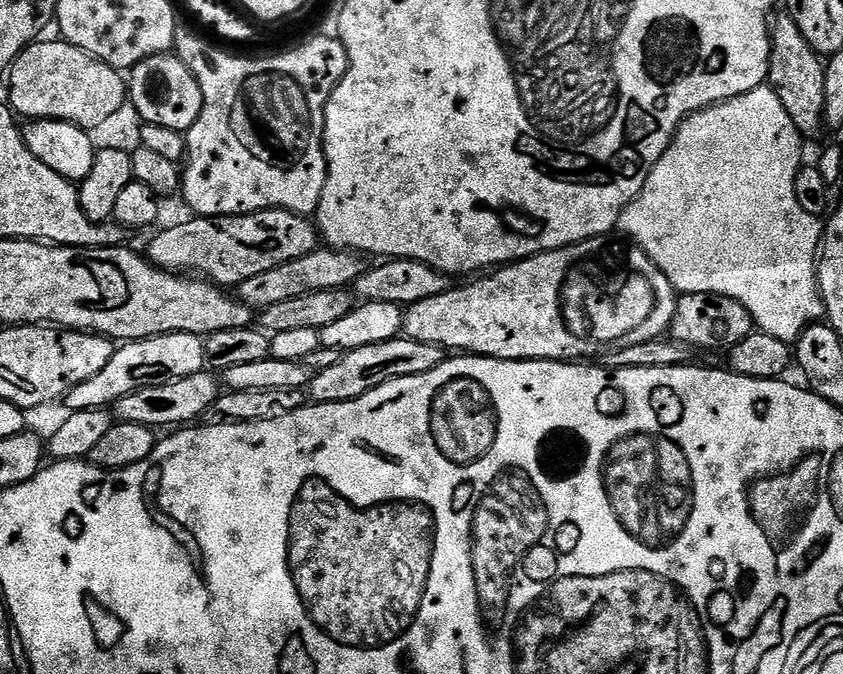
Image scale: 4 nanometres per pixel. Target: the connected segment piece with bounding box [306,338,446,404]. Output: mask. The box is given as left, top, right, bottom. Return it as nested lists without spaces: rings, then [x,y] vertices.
[[[407,338],[378,342],[374,346],[362,346],[358,350],[343,353],[334,366],[317,371],[313,375],[312,381],[308,383],[306,396],[309,401],[318,404],[346,402],[358,398],[394,378],[426,374],[426,370],[434,370],[434,366],[441,364],[445,358],[445,349]]]

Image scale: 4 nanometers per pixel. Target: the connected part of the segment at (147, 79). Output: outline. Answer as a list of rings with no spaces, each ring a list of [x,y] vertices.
[[[174,54],[151,56],[135,64],[130,69],[126,88],[130,93],[130,104],[136,107],[136,112],[144,124],[166,126],[184,134],[202,114],[202,90],[194,74],[190,74],[190,70]]]

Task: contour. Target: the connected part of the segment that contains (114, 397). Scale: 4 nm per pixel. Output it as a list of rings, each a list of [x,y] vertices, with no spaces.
[[[165,332],[163,336],[124,342],[117,347],[110,362],[106,362],[106,366],[94,374],[94,378],[86,378],[86,382],[68,391],[66,403],[73,412],[108,408],[134,390],[186,378],[190,374],[205,371],[205,368],[204,340],[189,332]]]

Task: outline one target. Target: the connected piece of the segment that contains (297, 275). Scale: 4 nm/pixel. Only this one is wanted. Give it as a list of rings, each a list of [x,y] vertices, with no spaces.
[[[318,246],[310,254],[302,254],[302,258],[282,262],[282,266],[274,266],[274,270],[254,274],[254,278],[246,278],[246,282],[238,285],[238,296],[253,309],[263,310],[274,306],[274,302],[302,298],[302,294],[314,294],[318,290],[348,288],[355,285],[357,278],[364,273],[366,267],[366,260],[364,260],[363,255],[354,252],[337,250],[331,246]]]

